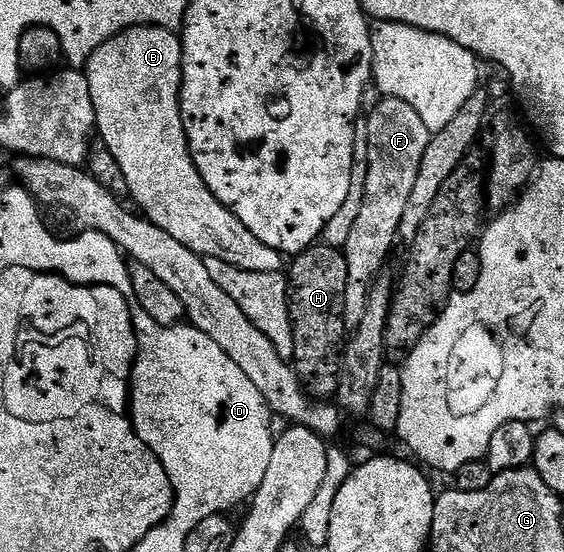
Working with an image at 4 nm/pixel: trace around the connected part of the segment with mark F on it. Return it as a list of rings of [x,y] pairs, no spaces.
[[[388,97],[380,101],[382,103],[369,115],[369,124],[363,127],[367,181],[359,217],[355,217],[351,237],[347,237],[347,245],[343,249],[347,261],[347,293],[343,297],[343,309],[345,325],[349,329],[357,327],[359,321],[363,321],[373,282],[386,270],[389,250],[397,239],[397,230],[405,219],[405,210],[413,199],[413,190],[418,190],[417,178],[421,172],[423,153],[427,153],[431,138],[427,125],[423,125],[423,117],[419,117],[419,113],[415,113],[407,101]]]

